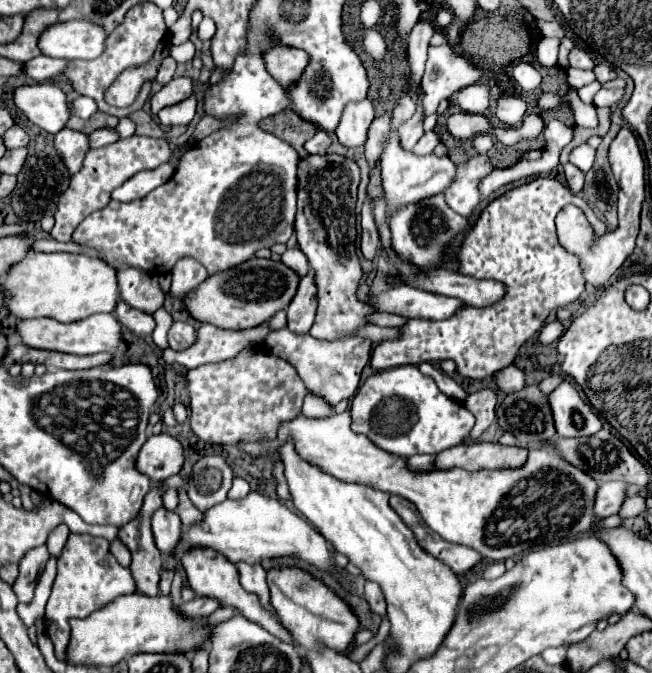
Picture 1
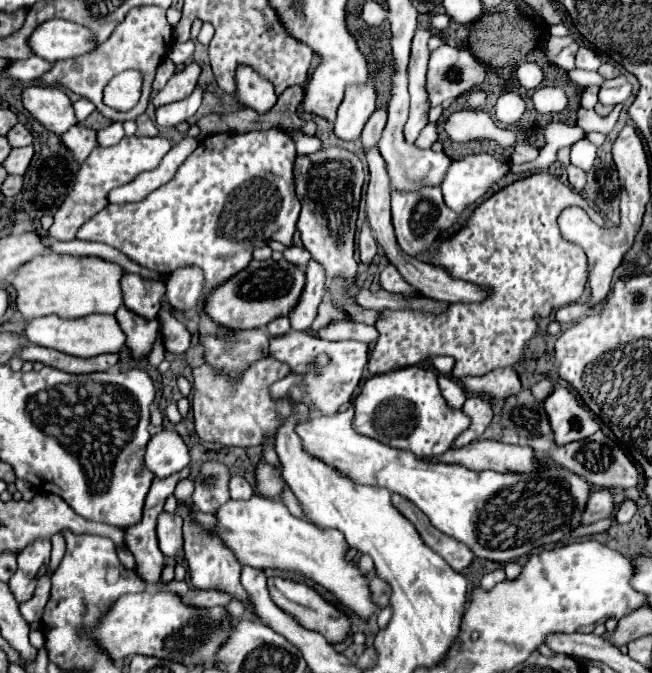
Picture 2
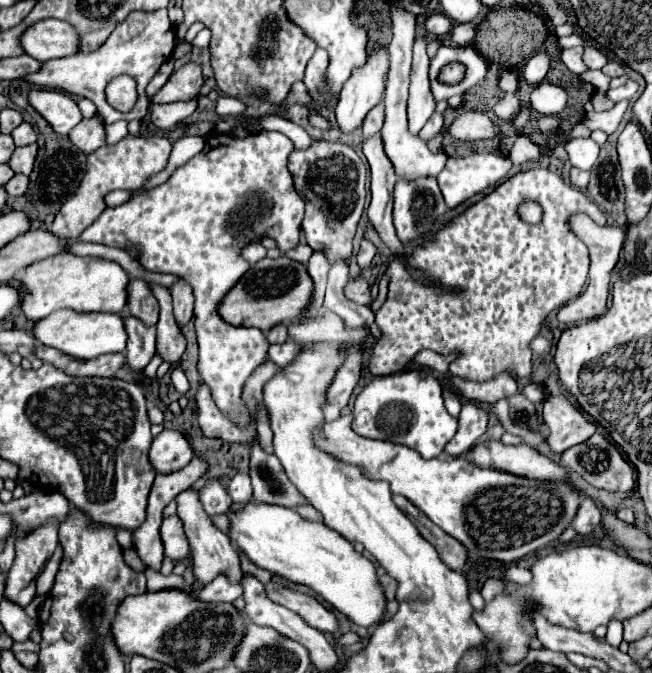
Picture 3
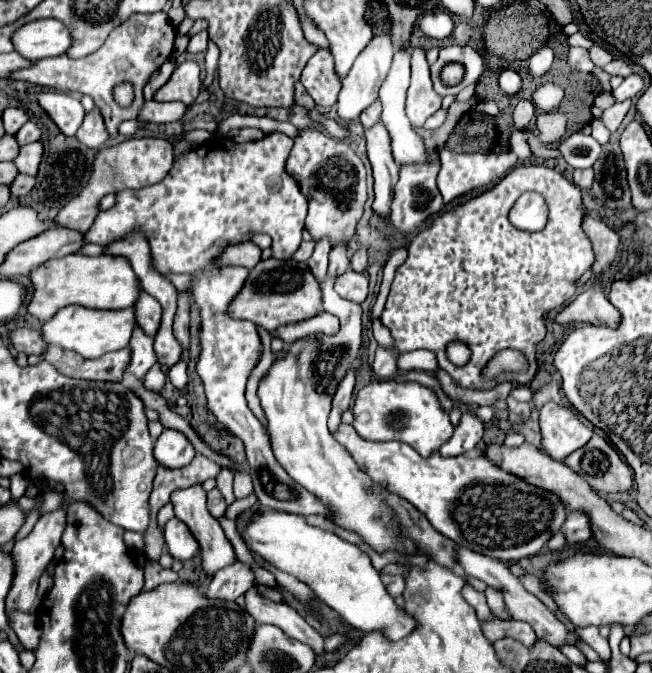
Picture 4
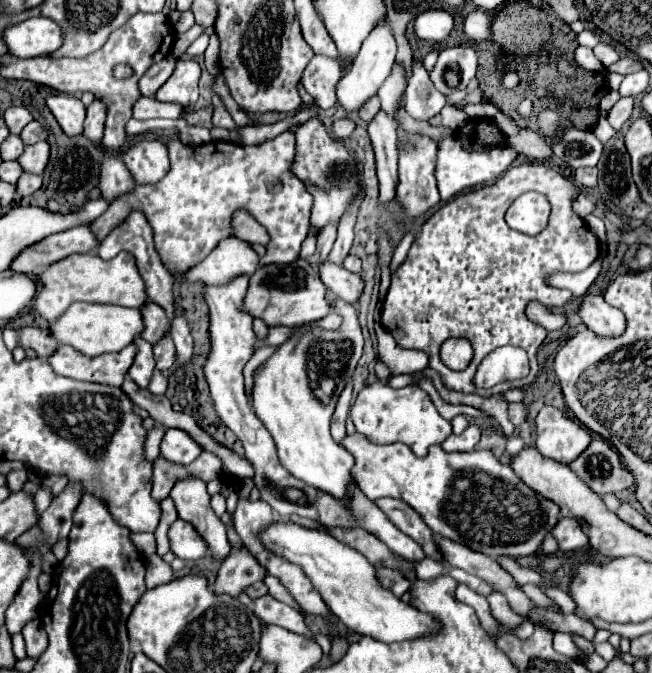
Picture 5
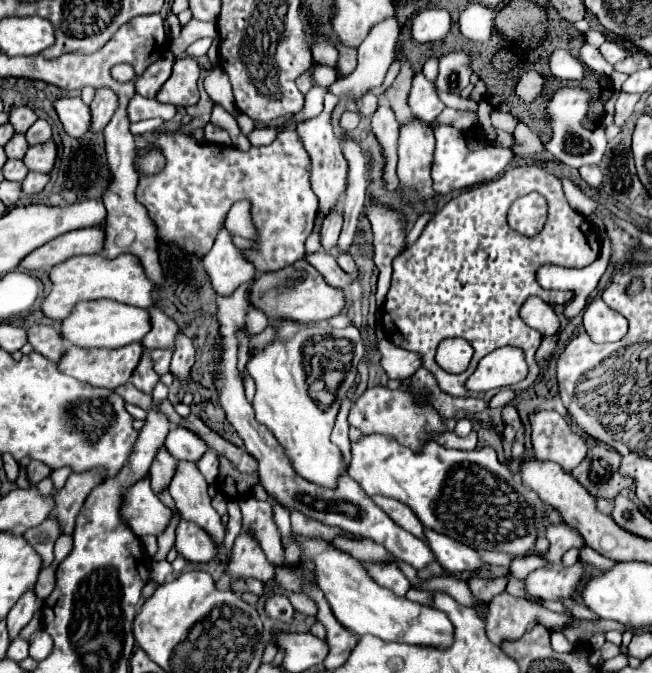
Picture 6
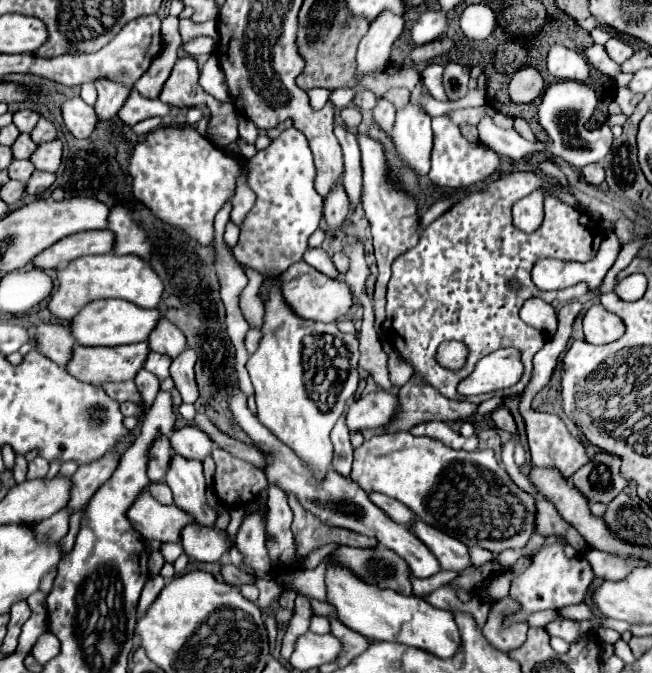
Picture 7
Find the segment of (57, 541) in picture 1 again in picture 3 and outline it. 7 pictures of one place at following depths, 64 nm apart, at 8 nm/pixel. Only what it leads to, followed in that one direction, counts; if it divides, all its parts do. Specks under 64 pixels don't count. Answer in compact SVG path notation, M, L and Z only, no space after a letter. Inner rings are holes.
M58 544L56 552L52 554L52 558L48 560L48 564L46 564L44 570L37 578L37 594L42 595L50 592L54 584L56 572L58 572L58 566L60 566L60 560L62 560L62 546Z

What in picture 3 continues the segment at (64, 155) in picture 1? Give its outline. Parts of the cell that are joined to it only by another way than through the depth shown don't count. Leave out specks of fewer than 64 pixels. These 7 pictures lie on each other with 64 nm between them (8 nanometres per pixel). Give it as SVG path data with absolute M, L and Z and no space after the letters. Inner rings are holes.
M96 118L82 120L72 128L68 134L68 140L84 154L92 154L96 148L104 146L104 124L98 122Z

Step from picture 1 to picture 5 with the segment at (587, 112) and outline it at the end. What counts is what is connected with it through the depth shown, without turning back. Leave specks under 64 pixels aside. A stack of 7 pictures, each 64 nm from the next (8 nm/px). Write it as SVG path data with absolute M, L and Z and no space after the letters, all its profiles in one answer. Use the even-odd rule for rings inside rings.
M620 98L608 112L608 122L614 130L620 130L620 126L630 118L632 114L632 104L634 104L634 98Z

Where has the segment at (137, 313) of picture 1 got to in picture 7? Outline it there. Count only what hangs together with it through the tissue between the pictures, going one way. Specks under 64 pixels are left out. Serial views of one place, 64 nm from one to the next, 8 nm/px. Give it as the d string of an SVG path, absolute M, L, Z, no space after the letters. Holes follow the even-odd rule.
M140 368L140 372L134 378L138 392L144 396L144 410L148 408L148 404L152 404L152 400L156 398L156 392L160 390L160 380L148 372L146 368Z

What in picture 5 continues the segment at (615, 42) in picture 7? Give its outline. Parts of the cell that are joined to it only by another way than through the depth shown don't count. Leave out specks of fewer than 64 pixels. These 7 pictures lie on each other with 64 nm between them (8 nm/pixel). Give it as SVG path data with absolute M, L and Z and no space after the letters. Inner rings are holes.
M598 44L598 46L594 46L594 56L600 62L604 62L604 66L610 66L612 62L616 62L620 58L618 52L610 44Z

